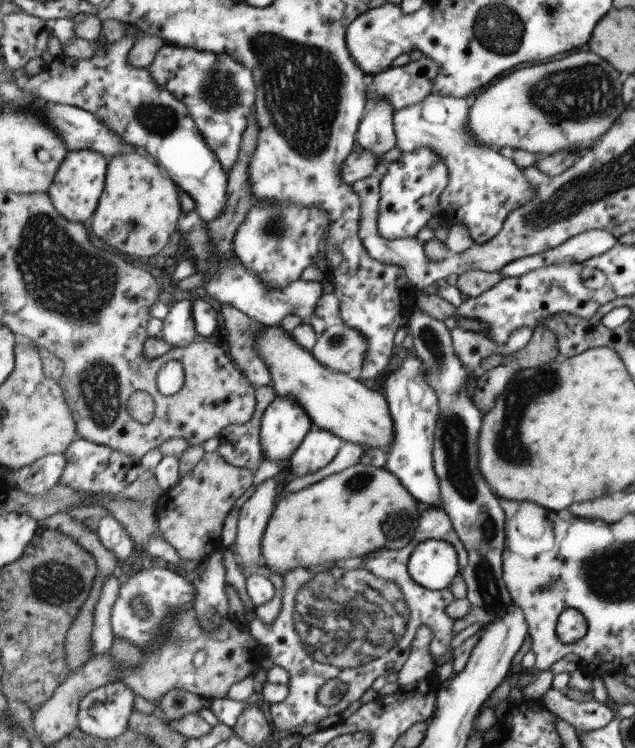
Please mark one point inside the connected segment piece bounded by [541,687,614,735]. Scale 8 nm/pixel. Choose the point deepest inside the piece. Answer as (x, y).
(586, 715)

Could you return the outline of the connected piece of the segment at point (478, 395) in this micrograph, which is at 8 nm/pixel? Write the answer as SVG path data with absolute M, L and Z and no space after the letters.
M498 365L478 376L477 388L470 401L477 407L481 415L493 408L493 402L503 392L505 384L511 380L511 376L515 372L519 372L513 368L513 365Z

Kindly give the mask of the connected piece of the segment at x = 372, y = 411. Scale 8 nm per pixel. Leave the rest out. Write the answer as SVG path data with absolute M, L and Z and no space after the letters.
M265 325L265 332L257 336L257 352L272 373L271 388L274 394L297 402L317 428L336 434L343 442L365 448L386 451L396 442L396 428L388 411L387 398L366 388L357 379L322 365L279 325Z

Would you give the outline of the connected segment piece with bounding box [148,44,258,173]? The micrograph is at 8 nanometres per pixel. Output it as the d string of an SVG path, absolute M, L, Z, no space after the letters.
M177 44L163 46L148 70L157 84L169 89L169 92L188 105L189 114L196 120L197 128L204 133L208 145L230 173L240 159L249 118L255 114L258 85L253 70L228 53L181 48Z

